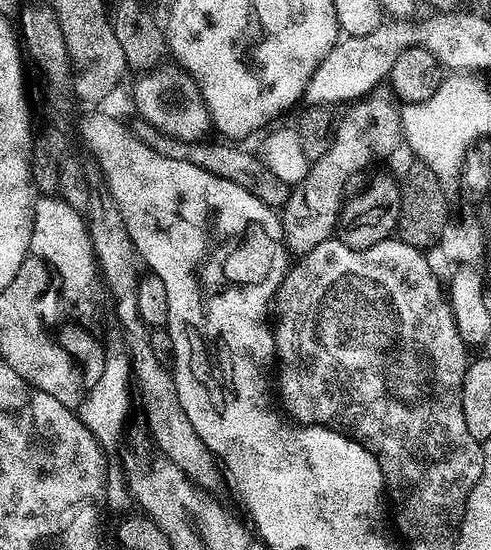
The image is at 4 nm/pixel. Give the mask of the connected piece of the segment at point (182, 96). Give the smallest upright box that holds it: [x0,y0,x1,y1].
[133,64,211,142]

